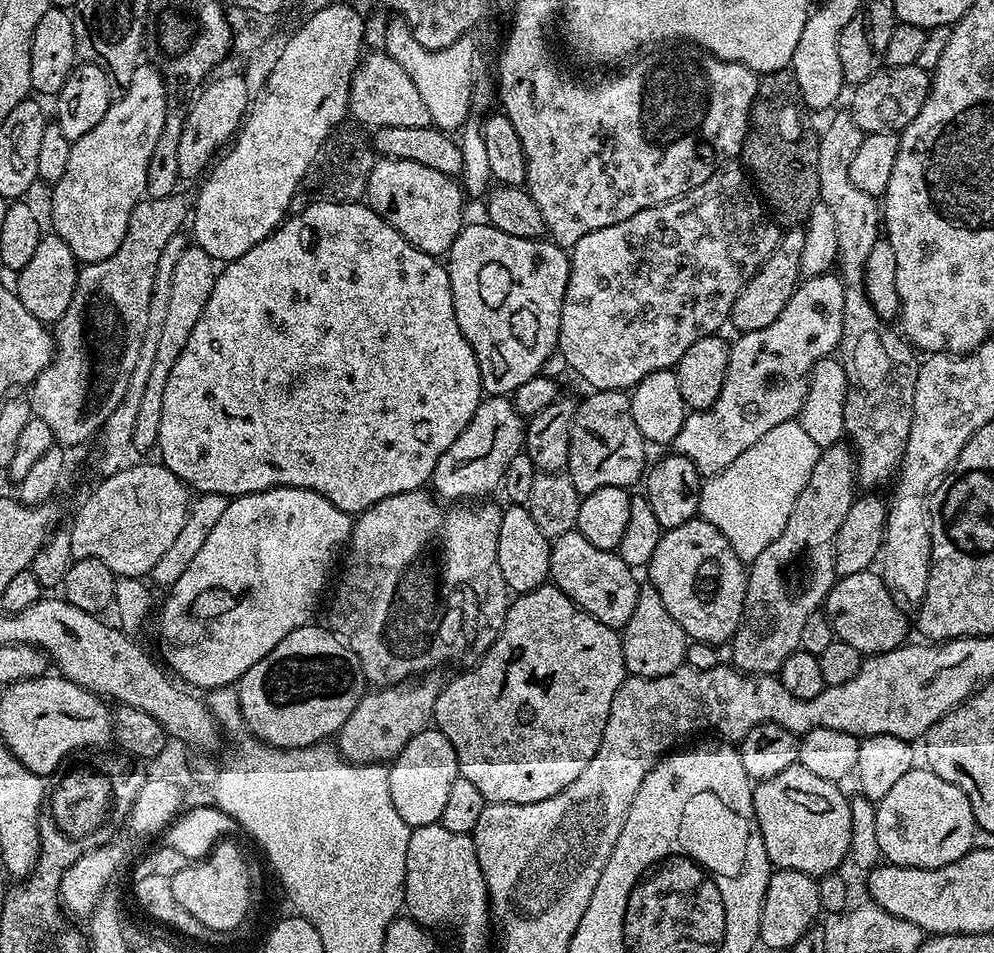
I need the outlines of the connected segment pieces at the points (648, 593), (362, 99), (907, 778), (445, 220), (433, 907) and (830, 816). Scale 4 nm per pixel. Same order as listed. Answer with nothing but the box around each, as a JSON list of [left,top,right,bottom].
[[620,586,689,678],[348,50,432,129],[874,766,978,868],[366,158,466,258],[404,823,489,929],[752,763,854,878]]

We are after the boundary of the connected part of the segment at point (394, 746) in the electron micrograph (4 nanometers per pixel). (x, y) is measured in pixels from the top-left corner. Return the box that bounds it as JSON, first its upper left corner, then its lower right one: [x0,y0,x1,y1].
[338,674,442,764]

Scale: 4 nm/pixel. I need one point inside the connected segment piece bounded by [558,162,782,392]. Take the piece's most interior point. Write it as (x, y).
(681, 264)

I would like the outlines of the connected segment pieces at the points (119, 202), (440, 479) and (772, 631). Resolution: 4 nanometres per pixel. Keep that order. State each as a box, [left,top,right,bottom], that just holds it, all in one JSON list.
[[51,64,170,265],[431,396,525,502],[732,442,858,674]]

